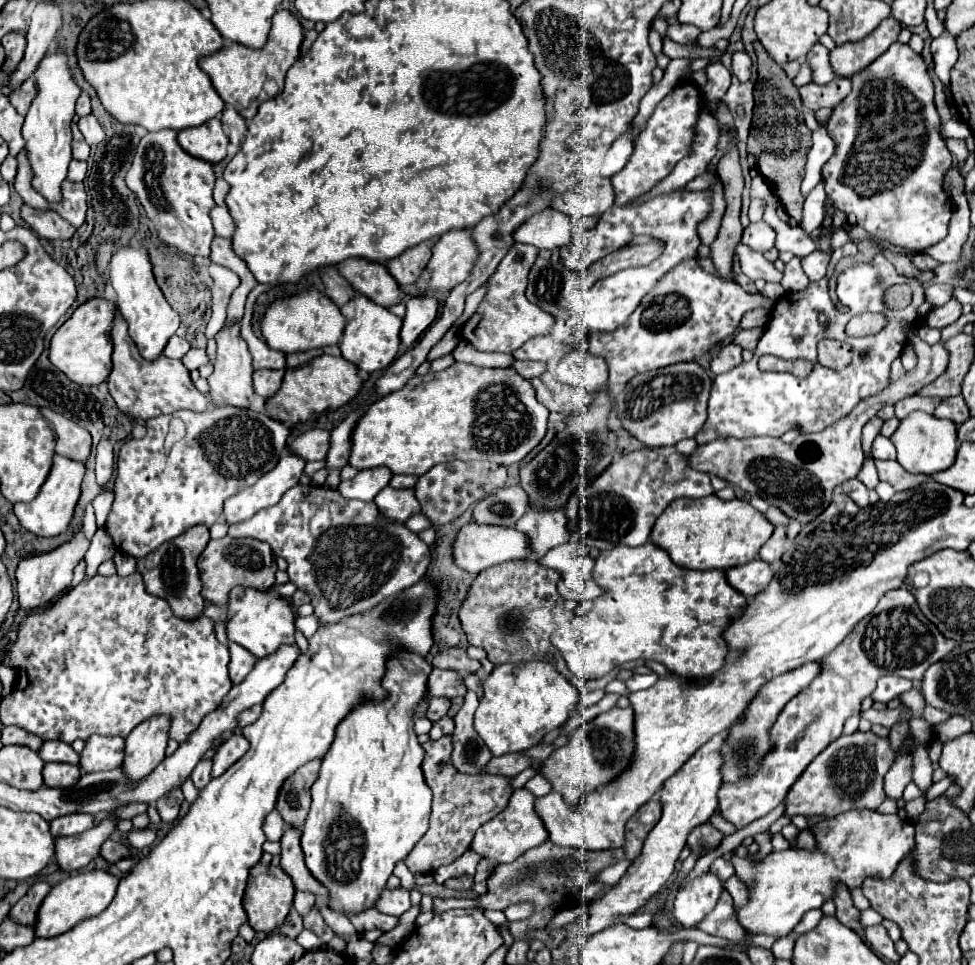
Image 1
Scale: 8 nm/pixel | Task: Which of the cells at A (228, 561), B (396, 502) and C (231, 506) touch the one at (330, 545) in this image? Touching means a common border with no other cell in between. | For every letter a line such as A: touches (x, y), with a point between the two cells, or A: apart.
A: touches (255, 538)
B: touches (385, 515)
C: touches (265, 507)

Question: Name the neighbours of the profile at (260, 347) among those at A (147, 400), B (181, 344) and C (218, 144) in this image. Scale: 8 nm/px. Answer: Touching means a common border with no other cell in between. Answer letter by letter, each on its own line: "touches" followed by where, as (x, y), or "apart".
A: apart
B: apart
C: apart

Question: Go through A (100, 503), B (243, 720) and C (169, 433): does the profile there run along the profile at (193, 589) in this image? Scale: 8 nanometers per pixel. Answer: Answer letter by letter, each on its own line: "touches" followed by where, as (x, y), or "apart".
A: apart
B: apart
C: touches (173, 538)

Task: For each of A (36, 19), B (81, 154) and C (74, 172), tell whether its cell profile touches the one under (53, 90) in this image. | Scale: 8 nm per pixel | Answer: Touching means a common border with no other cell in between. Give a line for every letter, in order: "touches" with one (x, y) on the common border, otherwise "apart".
A: touches (40, 62)
B: touches (72, 140)
C: touches (68, 168)

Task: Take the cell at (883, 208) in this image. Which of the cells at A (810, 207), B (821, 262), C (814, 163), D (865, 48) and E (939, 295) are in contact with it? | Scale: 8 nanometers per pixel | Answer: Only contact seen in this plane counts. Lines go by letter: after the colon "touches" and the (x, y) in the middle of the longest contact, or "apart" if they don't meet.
A: touches (825, 187)
B: apart
C: touches (833, 151)
D: touches (875, 59)
E: apart

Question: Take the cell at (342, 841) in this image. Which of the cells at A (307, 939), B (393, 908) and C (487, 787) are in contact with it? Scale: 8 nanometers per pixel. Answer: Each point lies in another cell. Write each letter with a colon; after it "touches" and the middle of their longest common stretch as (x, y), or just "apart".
A: apart
B: touches (378, 897)
C: touches (430, 804)

